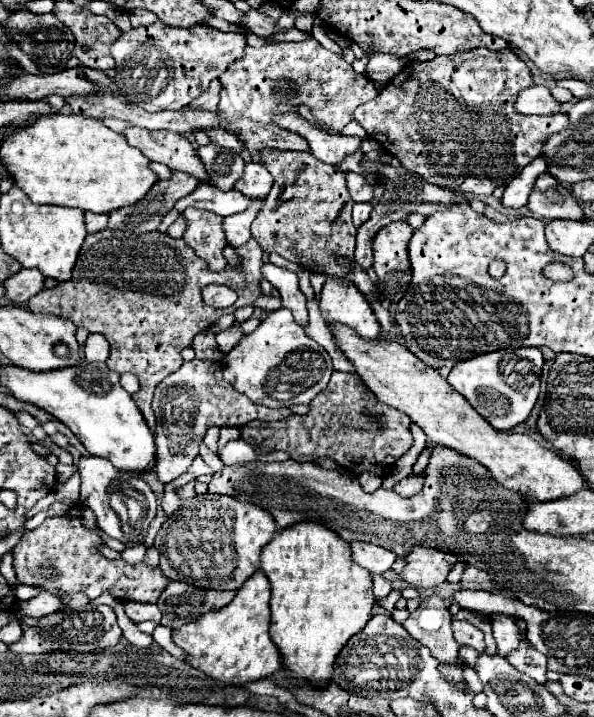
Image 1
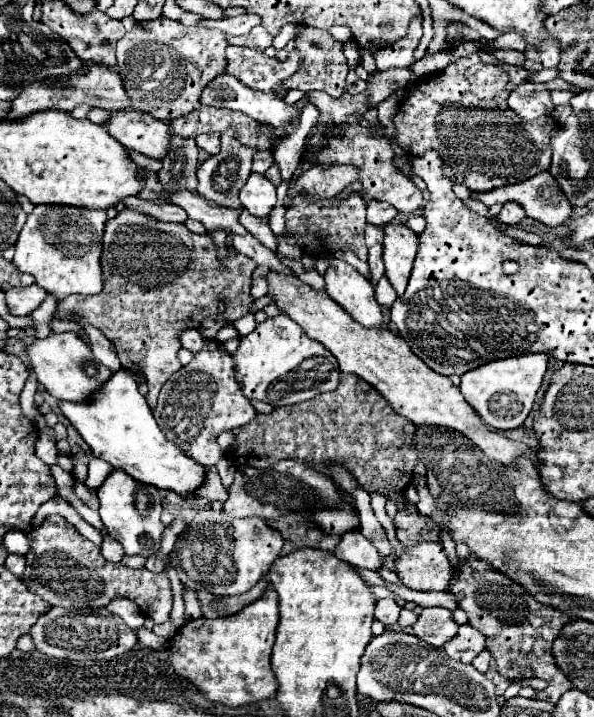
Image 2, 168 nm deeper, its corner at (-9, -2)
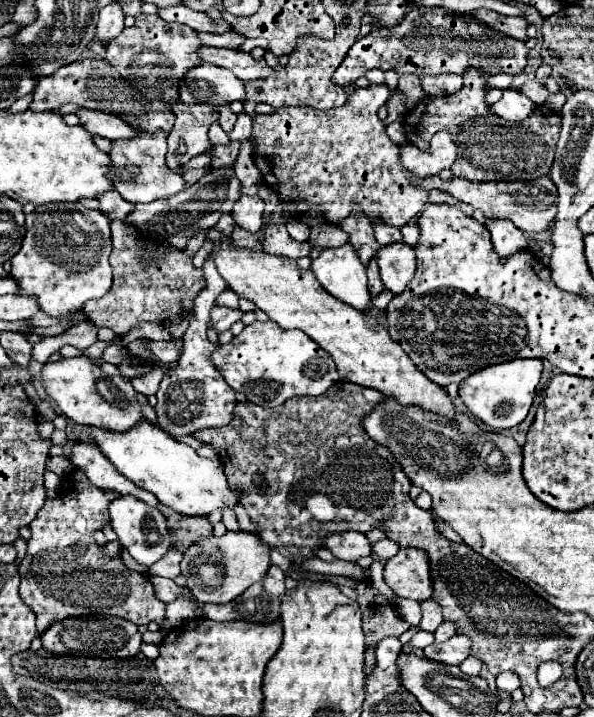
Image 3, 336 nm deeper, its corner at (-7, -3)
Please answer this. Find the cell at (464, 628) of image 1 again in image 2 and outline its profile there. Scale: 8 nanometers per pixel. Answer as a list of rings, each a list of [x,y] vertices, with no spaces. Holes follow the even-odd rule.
[[[463,624],[463,626],[459,626],[457,636],[451,638],[443,648],[453,660],[471,664],[473,658],[485,650],[485,644],[487,644],[487,638],[481,636],[481,632],[477,632],[477,628],[473,628],[471,624]]]

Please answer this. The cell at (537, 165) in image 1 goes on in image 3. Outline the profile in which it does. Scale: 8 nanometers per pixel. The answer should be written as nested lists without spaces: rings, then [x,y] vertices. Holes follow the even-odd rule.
[[[485,221],[485,227],[491,233],[491,243],[499,257],[509,257],[511,253],[519,253],[519,249],[527,249],[527,239],[523,231],[519,231],[511,221]]]

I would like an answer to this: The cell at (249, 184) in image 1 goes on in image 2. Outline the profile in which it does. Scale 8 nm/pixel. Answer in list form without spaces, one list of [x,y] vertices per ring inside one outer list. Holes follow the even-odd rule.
[[[251,174],[247,184],[239,192],[241,204],[249,210],[253,216],[267,216],[271,208],[277,204],[277,194],[275,194],[275,184],[265,178],[263,174]]]

